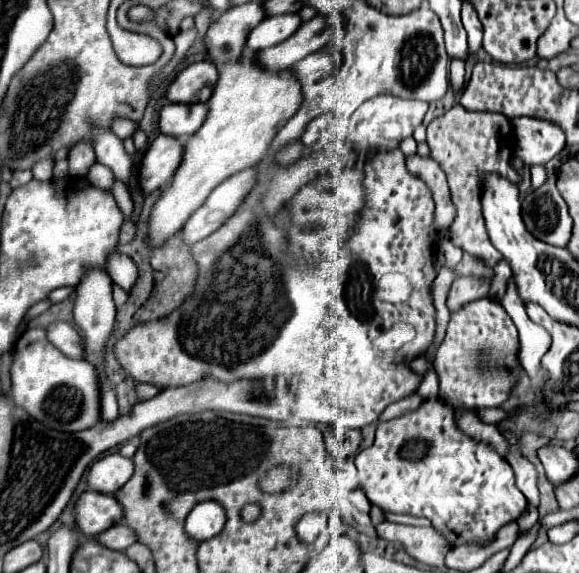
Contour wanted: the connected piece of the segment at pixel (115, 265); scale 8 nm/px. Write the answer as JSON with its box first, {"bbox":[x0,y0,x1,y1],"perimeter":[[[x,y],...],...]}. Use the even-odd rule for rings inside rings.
{"bbox":[107,252,137,292],"perimeter":[[[113,252],[107,256],[107,274],[115,284],[119,284],[125,292],[129,292],[137,280],[137,266],[133,260],[121,252]]]}

